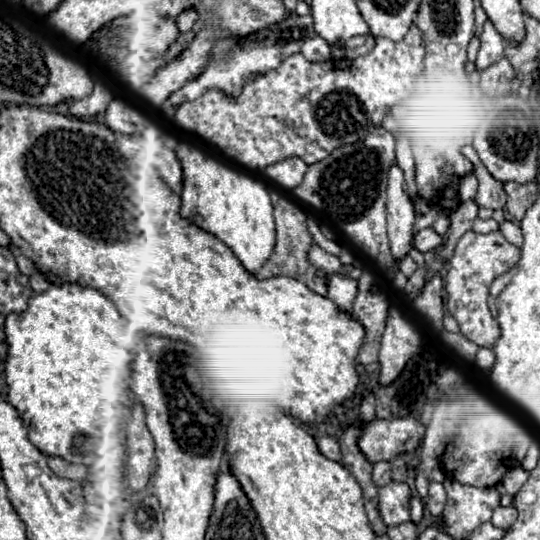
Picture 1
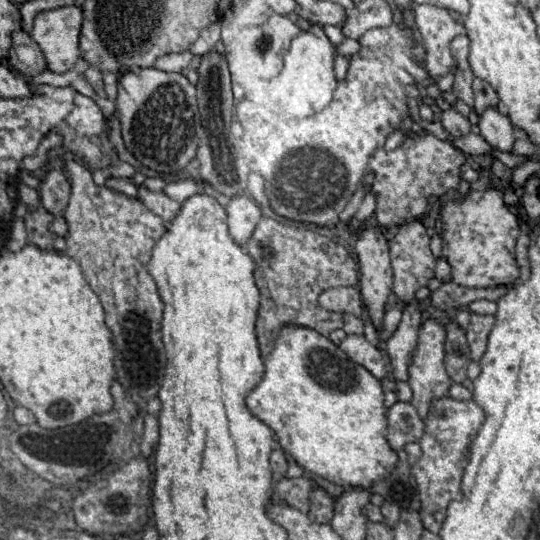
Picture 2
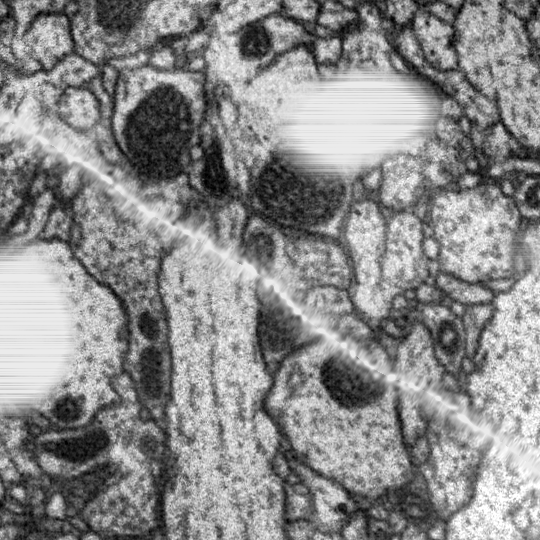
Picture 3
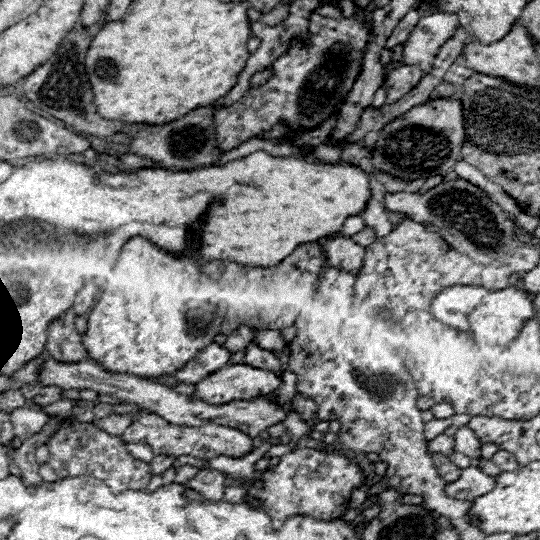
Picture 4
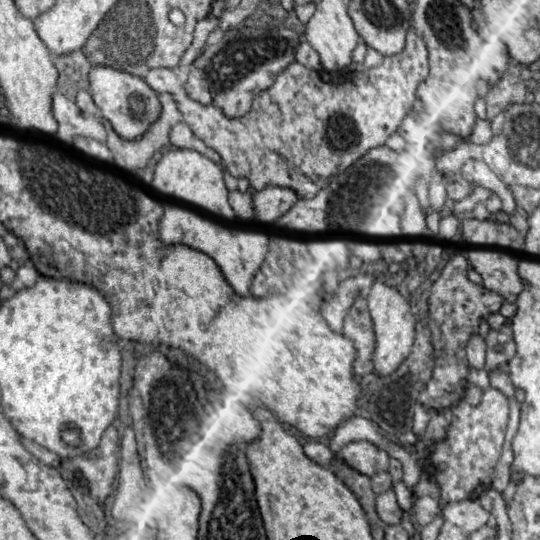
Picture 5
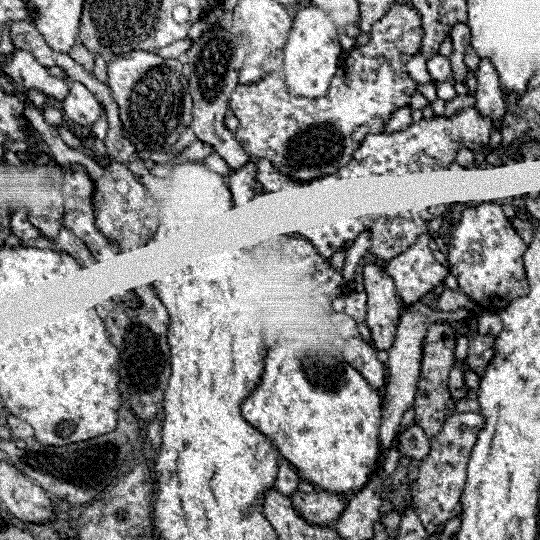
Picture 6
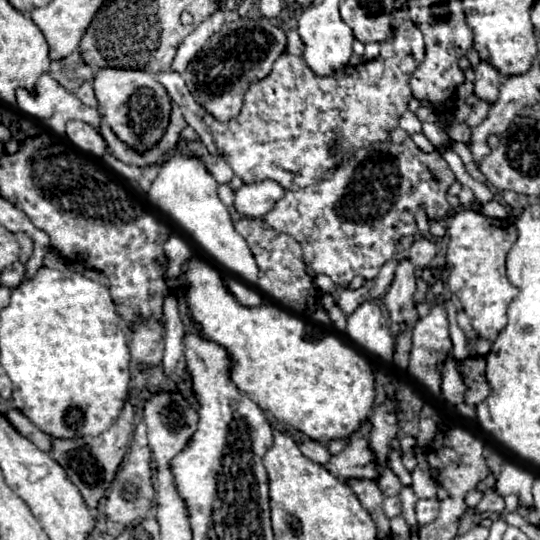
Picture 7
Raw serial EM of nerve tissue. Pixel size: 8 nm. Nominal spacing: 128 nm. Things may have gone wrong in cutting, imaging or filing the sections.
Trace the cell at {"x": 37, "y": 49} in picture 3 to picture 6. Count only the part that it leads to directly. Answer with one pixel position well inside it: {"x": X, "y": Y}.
{"x": 58, "y": 11}

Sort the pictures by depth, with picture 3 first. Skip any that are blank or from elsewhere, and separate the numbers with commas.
3, 2, 6, 4, 7, 5, 1

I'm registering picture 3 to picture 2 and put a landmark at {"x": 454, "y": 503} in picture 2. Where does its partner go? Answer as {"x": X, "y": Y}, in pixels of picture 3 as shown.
{"x": 461, "y": 507}

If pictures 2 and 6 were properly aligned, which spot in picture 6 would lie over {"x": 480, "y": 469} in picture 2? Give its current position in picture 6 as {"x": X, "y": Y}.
{"x": 482, "y": 476}

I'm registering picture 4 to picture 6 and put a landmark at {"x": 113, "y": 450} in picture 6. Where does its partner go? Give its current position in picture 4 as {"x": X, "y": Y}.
{"x": 89, "y": 116}

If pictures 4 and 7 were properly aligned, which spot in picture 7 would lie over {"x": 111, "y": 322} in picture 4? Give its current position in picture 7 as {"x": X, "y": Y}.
{"x": 325, "y": 423}

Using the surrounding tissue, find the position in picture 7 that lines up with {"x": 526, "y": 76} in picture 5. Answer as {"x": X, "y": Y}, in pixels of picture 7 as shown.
{"x": 519, "y": 77}

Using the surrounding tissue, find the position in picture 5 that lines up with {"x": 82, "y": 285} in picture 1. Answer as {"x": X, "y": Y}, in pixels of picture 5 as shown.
{"x": 70, "y": 283}

